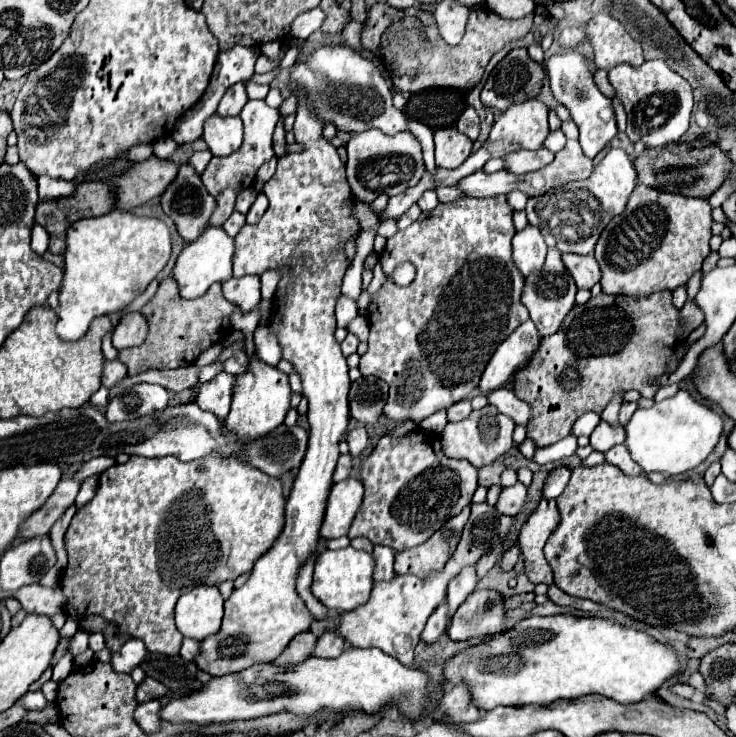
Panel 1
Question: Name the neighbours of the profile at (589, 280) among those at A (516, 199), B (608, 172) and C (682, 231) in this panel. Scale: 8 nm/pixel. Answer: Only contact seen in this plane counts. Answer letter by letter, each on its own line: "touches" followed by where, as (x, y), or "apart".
A: apart
B: touches (577, 253)
C: touches (599, 266)

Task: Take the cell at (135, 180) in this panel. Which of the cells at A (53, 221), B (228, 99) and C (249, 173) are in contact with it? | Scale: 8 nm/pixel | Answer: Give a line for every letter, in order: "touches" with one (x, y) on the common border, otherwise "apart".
A: touches (115, 193)
B: apart
C: apart

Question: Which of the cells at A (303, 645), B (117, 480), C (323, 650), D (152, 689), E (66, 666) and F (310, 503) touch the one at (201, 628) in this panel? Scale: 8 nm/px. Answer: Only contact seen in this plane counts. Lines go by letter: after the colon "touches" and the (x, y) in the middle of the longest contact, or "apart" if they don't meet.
A: apart
B: touches (176, 602)
C: apart
D: apart
E: apart
F: touches (220, 626)

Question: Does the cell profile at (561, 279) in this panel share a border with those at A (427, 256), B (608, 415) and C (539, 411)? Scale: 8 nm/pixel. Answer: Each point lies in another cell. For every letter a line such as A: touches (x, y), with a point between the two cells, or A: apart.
A: touches (522, 300)
B: apart
C: touches (560, 324)

